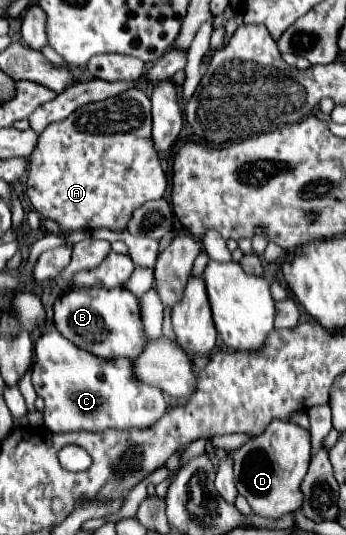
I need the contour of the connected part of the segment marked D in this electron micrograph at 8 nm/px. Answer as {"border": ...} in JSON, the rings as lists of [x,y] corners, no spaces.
{"border":[[[272,420],[272,424],[256,438],[248,440],[240,448],[226,450],[226,456],[234,466],[234,484],[238,494],[246,496],[254,514],[266,518],[280,518],[302,504],[300,484],[310,464],[310,436],[308,430],[284,422]]]}

